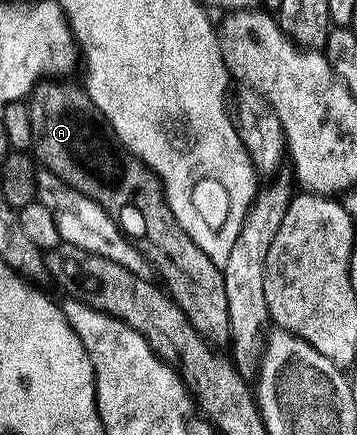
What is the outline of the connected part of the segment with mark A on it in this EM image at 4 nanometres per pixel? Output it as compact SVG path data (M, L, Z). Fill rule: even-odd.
M49 77L37 83L27 100L30 125L34 128L32 151L39 166L62 177L66 185L98 201L123 229L124 235L148 258L148 266L160 274L159 282L170 298L186 313L190 325L209 343L227 344L232 338L226 285L221 264L216 263L178 225L160 179L136 155L124 148L106 117L94 105L79 82Z

